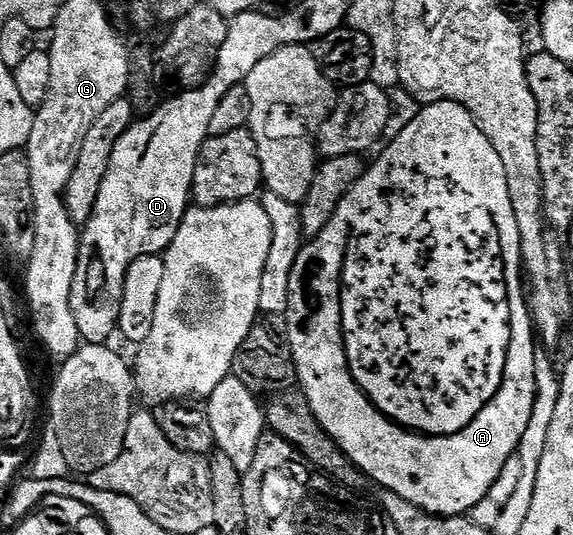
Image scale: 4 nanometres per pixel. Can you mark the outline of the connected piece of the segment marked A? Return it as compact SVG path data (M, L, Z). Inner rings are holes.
M441 99L425 104L425 109L393 139L388 145L388 150L369 164L364 174L351 191L338 203L333 218L316 237L311 238L301 248L298 259L294 263L294 271L290 271L290 303L288 304L288 334L290 335L290 347L296 364L296 375L299 388L304 398L310 403L313 415L322 423L322 427L340 445L340 449L347 455L364 474L369 482L377 481L380 489L388 489L394 495L406 499L406 503L414 503L424 513L432 513L436 517L458 517L467 515L476 504L487 498L490 487L502 475L502 467L511 457L517 456L520 448L522 435L526 435L526 423L530 423L530 415L534 411L534 399L536 398L536 355L538 352L537 342L534 340L534 326L530 312L530 301L526 296L526 285L520 282L522 277L522 262L520 259L520 236L518 235L518 223L514 220L514 207L510 207L510 187L506 187L506 167L502 167L502 159L498 159L498 151L482 135L482 131L476 125L476 120L464 110L457 101Z

